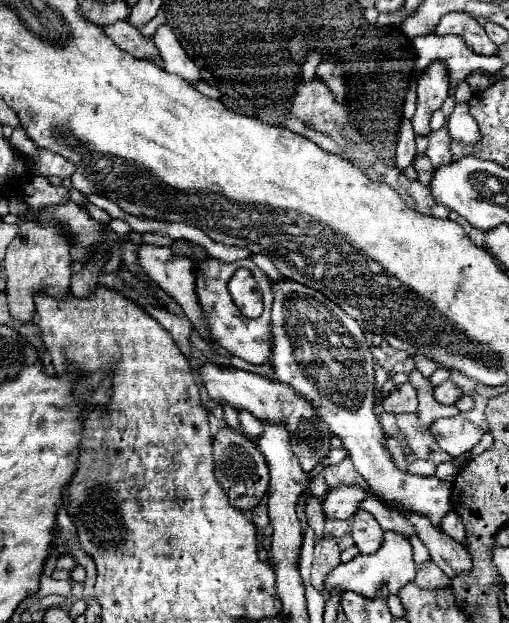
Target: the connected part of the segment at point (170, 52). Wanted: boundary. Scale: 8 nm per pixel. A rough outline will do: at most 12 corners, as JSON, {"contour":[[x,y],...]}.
{"contour":[[160,24],[154,44],[166,72],[200,80],[200,72],[184,52],[168,24]]}

